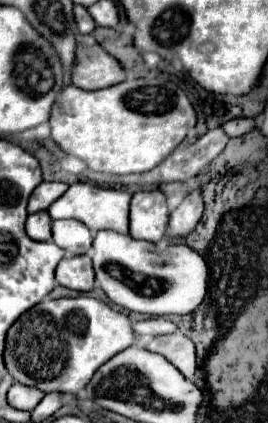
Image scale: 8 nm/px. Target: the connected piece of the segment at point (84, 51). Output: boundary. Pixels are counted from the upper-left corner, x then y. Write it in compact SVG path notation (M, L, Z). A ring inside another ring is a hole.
M92 34L76 36L76 58L72 66L72 84L84 90L100 90L124 82L124 68L94 40Z

